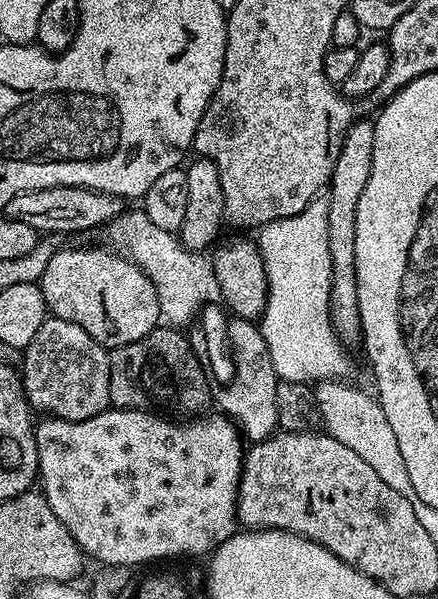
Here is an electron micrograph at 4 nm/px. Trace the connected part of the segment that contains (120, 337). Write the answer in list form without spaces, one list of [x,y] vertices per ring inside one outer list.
[[[61,247],[46,262],[38,283],[51,315],[82,326],[90,338],[111,350],[138,342],[138,338],[153,332],[161,323],[162,313],[158,294],[144,271],[131,260],[104,248]]]

